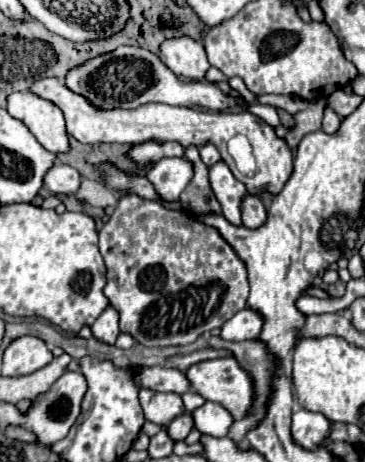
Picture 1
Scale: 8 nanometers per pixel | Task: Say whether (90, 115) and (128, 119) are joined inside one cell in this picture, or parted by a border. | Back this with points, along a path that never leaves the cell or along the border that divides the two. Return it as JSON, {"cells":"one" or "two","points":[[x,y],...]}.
{"cells":"one","points":[[109,116]]}

